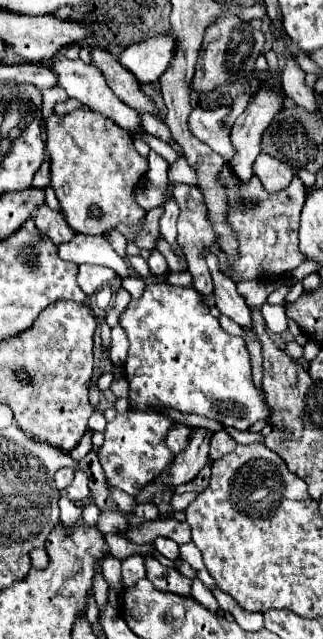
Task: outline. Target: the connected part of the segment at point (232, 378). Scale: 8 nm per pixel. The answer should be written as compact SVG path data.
M165 282L147 284L143 296L131 300L123 310L119 324L129 338L129 358L125 360L123 372L131 386L131 410L163 412L163 408L173 408L181 414L199 414L237 430L247 430L257 420L269 420L271 410L251 380L251 362L245 342L221 328L219 320L213 318L209 308L199 300L195 288L171 286Z

